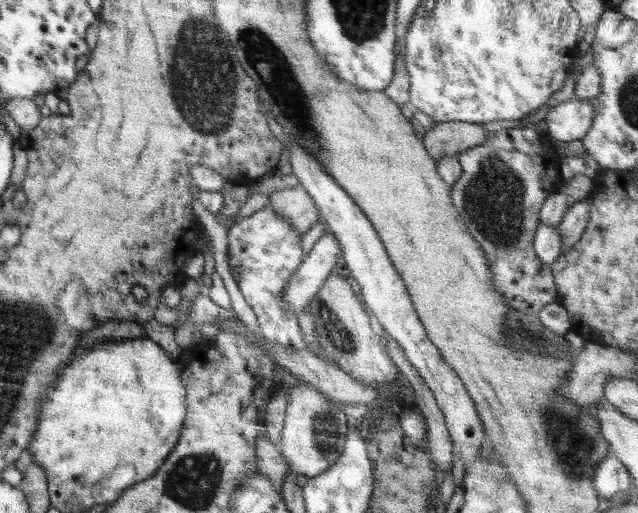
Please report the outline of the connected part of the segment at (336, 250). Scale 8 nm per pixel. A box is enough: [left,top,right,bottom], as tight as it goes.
[282,231,341,317]

